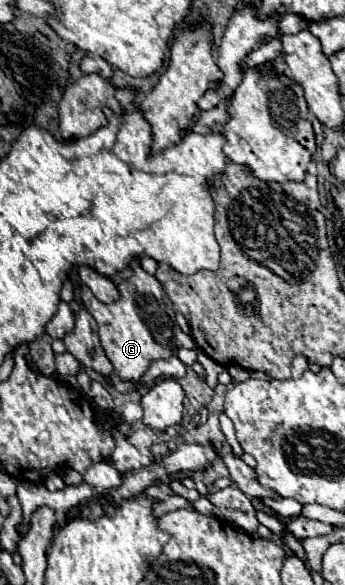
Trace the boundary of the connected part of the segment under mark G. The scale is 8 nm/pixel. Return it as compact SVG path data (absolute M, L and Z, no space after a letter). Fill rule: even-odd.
M135 267L133 275L119 283L119 293L119 301L105 305L91 293L87 285L81 287L81 301L95 317L105 355L113 363L113 369L121 379L139 379L149 369L151 361L167 359L175 355L179 347L195 347L195 341L177 325L173 305L165 295L163 285L159 285L159 281L143 267Z

